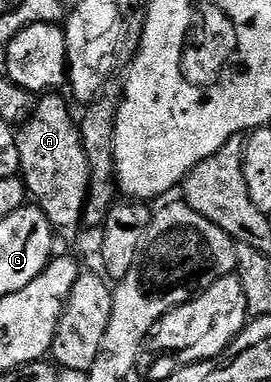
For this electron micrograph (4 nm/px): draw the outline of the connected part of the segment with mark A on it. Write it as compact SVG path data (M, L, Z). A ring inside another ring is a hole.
M45 93L36 100L32 116L16 128L17 148L19 149L19 174L25 180L25 186L32 202L47 217L54 232L65 239L73 239L77 230L82 230L85 213L85 192L89 189L89 166L81 140L81 128L78 120L69 112L70 100L61 93Z

